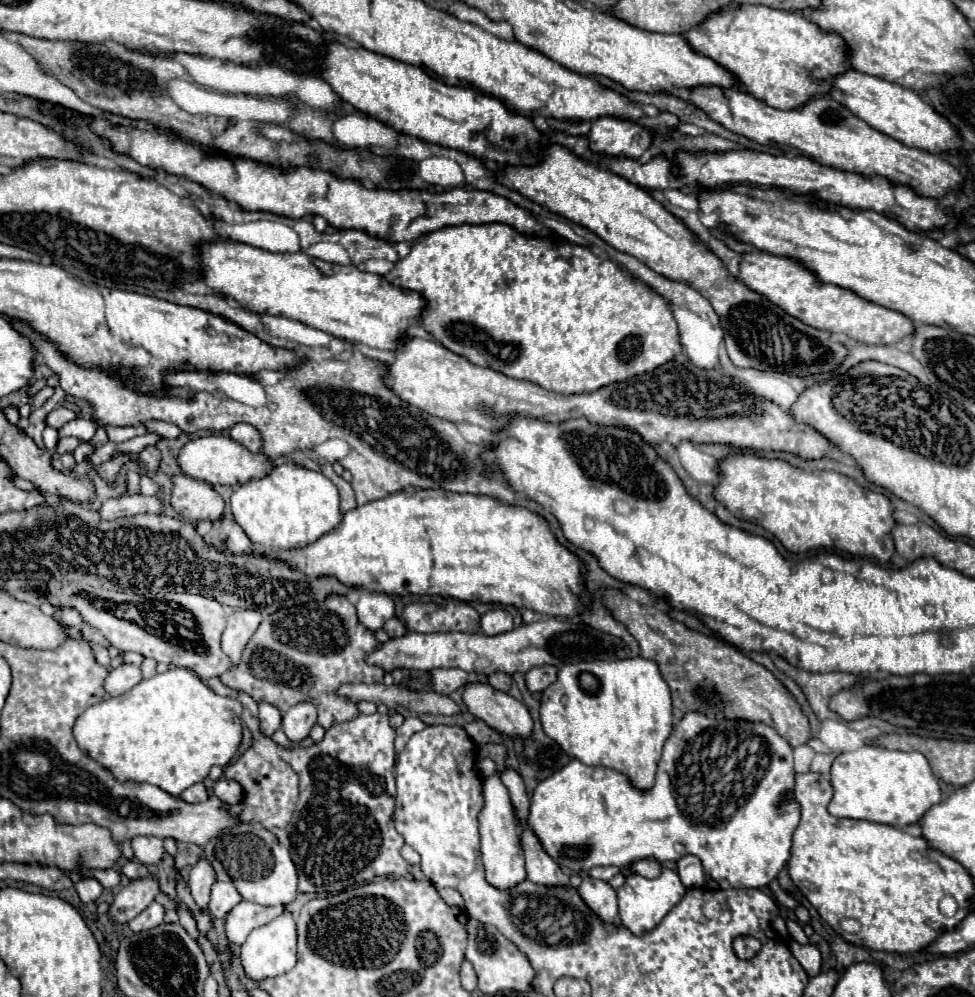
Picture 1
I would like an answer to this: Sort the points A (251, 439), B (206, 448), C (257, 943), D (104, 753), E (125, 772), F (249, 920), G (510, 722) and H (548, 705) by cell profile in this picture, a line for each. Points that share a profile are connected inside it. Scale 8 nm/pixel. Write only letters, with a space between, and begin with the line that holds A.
A
B
C
D E
F
G
H

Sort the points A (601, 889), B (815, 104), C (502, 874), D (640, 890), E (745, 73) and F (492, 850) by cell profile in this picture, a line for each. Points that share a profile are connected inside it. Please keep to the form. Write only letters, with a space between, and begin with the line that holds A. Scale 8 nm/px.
A
B
C F
D
E

